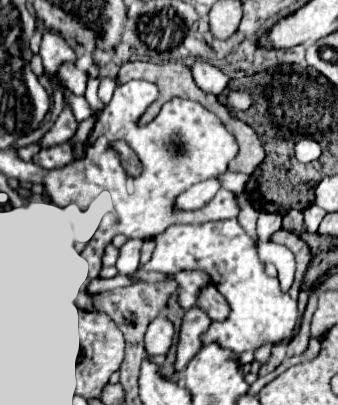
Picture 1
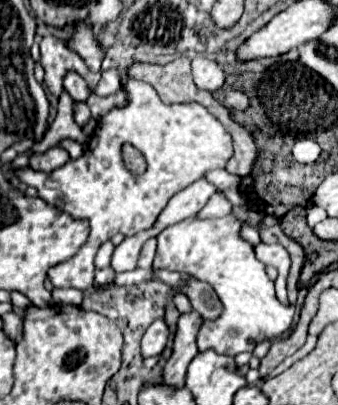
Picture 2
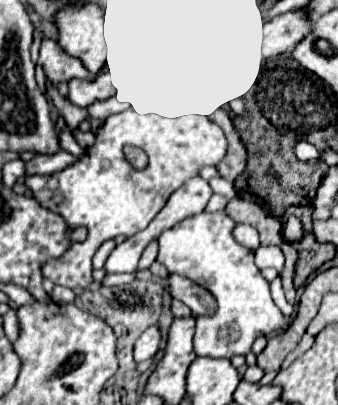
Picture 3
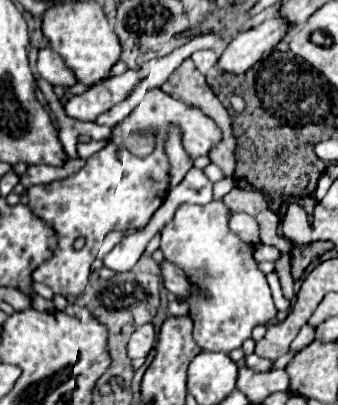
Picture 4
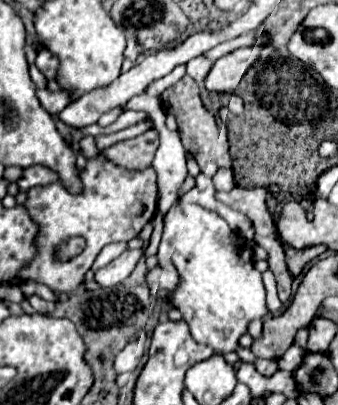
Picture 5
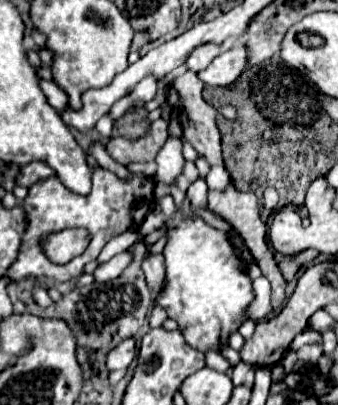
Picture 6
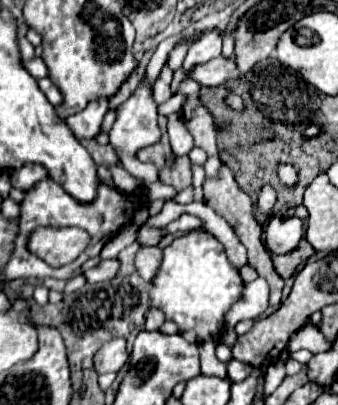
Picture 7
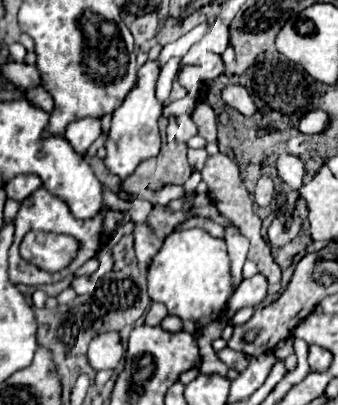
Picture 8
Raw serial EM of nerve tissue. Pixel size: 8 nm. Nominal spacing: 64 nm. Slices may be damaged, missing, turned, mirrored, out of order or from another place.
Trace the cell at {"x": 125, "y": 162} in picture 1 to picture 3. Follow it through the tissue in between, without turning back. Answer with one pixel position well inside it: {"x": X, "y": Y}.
{"x": 136, "y": 157}

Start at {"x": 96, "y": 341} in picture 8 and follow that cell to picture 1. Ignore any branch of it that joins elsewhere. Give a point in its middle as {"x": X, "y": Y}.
{"x": 161, "y": 332}

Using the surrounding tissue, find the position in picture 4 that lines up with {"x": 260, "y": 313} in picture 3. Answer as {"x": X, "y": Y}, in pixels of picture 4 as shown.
{"x": 262, "y": 306}

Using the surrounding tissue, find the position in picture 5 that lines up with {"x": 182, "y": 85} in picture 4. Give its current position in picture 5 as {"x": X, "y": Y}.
{"x": 177, "y": 98}

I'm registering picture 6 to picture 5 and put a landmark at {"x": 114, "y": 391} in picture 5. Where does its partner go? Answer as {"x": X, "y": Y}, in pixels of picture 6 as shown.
{"x": 117, "y": 385}

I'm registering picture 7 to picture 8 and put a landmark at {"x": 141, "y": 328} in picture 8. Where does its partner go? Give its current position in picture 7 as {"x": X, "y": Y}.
{"x": 139, "y": 336}

